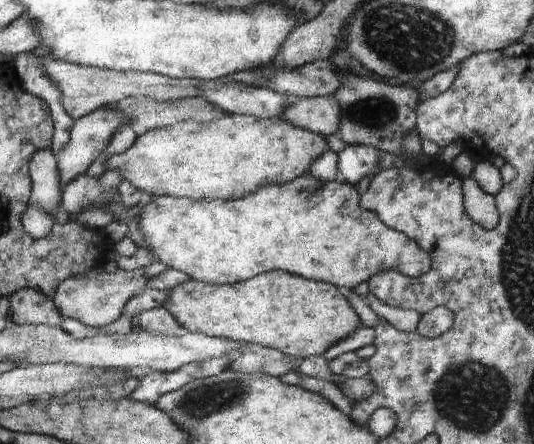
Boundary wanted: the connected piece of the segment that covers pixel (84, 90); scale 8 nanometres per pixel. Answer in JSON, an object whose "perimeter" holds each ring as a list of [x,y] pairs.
{"perimeter":[[[53,55],[45,56],[41,60],[42,63],[47,64],[47,71],[51,79],[60,86],[64,105],[68,112],[70,112],[72,121],[88,115],[102,106],[116,105],[126,98],[140,99],[149,97],[157,100],[166,100],[181,97],[200,97],[203,94],[203,89],[199,85],[200,80],[178,79],[162,74],[137,71],[117,72],[109,69],[67,63],[66,61],[58,60]]]}

